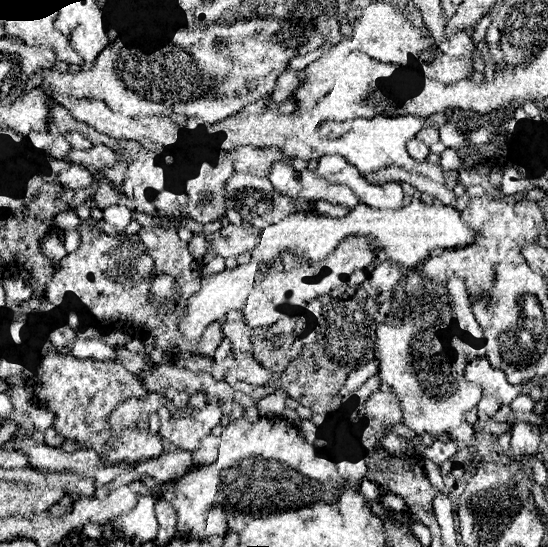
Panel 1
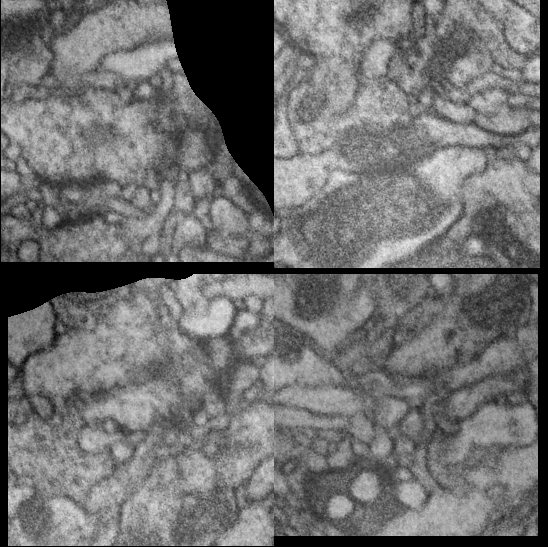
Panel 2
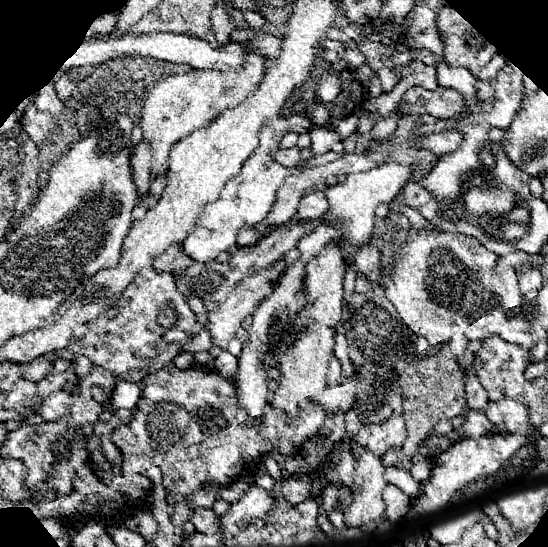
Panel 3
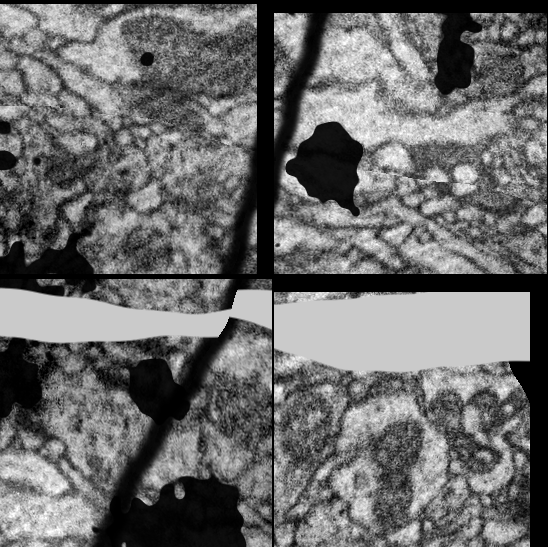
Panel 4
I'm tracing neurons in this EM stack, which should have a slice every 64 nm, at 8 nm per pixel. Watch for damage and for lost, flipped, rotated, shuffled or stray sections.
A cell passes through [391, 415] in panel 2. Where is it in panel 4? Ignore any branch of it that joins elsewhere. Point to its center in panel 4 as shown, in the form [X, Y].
[395, 236]

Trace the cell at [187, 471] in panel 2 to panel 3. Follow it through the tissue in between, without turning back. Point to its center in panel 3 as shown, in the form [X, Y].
[378, 438]

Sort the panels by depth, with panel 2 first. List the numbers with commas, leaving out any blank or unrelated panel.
2, 4, 3, 1

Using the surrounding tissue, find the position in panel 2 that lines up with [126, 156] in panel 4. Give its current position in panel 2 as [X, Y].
[417, 81]

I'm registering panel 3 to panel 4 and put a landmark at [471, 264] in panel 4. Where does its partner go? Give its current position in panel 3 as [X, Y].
[400, 162]

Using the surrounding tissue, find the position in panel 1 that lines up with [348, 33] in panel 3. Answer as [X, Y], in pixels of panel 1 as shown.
[547, 113]

